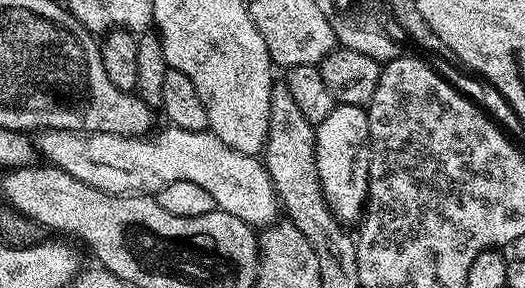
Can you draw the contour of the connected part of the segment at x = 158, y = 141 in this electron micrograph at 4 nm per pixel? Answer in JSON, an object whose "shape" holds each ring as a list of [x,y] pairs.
{"shape":[[[171,125],[164,129],[140,138],[46,130],[36,135],[35,146],[46,163],[108,194],[156,192],[167,184],[175,184],[175,180],[192,180],[215,196],[218,210],[239,216],[239,220],[254,228],[264,228],[278,217],[277,190],[260,157],[235,152],[235,148],[227,148],[223,140],[208,132],[187,132]]]}

